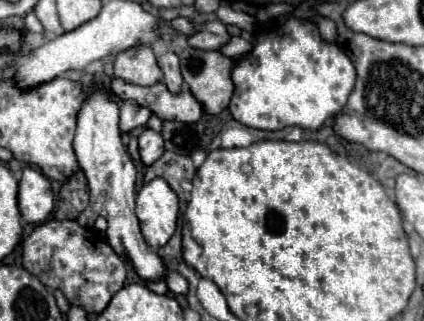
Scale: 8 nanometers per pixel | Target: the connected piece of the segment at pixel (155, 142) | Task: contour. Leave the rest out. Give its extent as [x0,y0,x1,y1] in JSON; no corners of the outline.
[138,128,164,166]

